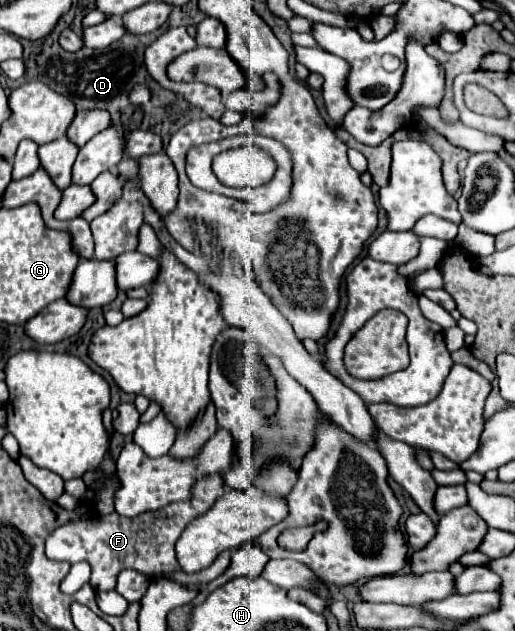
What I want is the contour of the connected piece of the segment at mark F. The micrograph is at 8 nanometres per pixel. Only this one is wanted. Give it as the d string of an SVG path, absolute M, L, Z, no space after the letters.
M206 476L196 482L192 500L168 504L158 512L142 512L134 518L118 516L116 512L100 515L87 521L72 521L54 528L46 538L46 556L58 562L88 562L92 568L90 584L94 590L114 590L116 578L122 570L138 570L150 580L162 578L166 574L178 572L180 564L176 560L174 544L182 530L200 514L210 510L214 502L226 492L224 480L218 476Z

